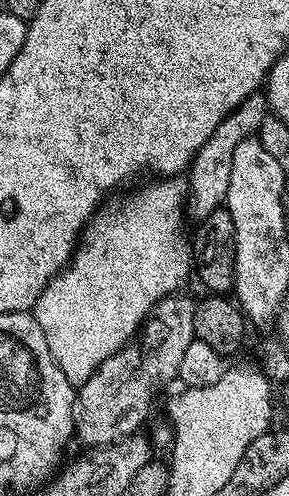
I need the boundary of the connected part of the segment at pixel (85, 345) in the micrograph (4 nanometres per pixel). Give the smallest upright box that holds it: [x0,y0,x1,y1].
[31,178,191,386]

